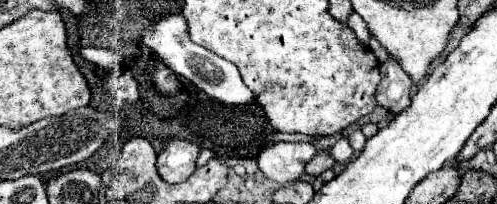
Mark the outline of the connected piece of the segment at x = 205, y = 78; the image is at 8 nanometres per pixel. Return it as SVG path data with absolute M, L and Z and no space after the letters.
M168 16L164 20L158 20L152 28L148 28L148 32L144 36L144 44L148 48L152 48L158 56L162 56L168 68L172 68L176 74L190 80L196 88L204 90L210 98L214 98L218 102L246 104L254 98L254 94L242 82L242 78L238 74L238 68L234 64L226 62L224 58L220 58L220 56L208 52L206 48L194 44L192 40L188 40L184 16Z

